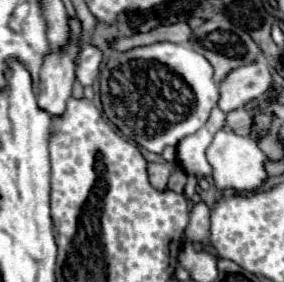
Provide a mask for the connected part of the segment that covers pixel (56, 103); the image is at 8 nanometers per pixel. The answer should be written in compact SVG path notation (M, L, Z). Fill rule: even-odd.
M69 18L69 32L73 32L73 44L65 52L49 52L43 60L39 72L39 92L37 102L51 116L61 116L65 104L71 98L71 88L75 82L75 60L81 50L81 22Z

